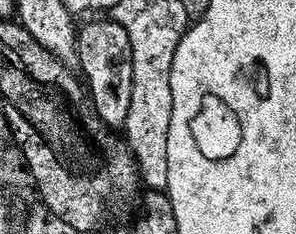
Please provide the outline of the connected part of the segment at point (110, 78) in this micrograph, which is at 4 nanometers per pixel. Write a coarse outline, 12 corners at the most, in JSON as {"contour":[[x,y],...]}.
{"contour":[[126,30],[77,31],[79,75],[98,118],[123,129],[134,90]]}

